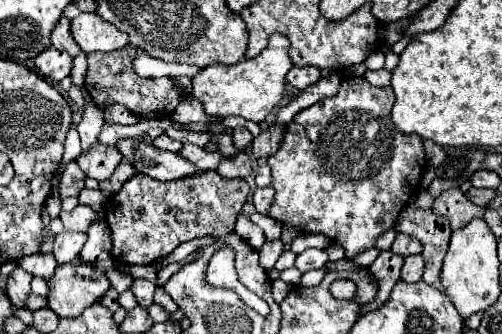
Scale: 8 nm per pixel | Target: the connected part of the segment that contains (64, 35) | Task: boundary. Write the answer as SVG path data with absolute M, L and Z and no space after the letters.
M66 16L60 18L60 22L58 22L58 26L54 28L54 32L52 32L50 38L52 38L54 48L58 48L60 52L68 52L72 58L76 58L78 54L82 54L80 46L76 44L76 40L74 40L72 34L70 34L70 20L68 20Z

